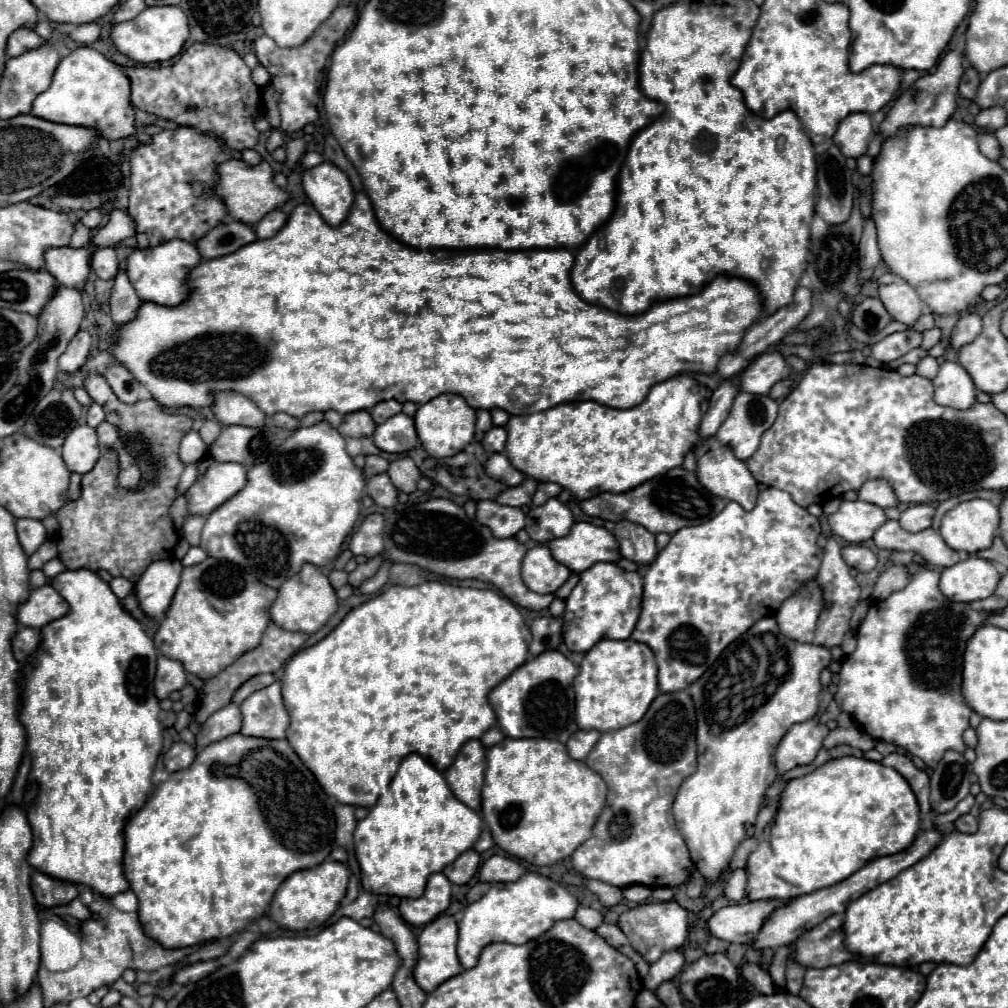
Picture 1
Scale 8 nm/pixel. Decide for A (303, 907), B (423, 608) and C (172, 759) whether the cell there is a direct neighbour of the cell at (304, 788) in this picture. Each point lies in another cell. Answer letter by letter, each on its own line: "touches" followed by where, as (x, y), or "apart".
A: touches (288, 876)
B: touches (308, 768)
C: touches (188, 766)

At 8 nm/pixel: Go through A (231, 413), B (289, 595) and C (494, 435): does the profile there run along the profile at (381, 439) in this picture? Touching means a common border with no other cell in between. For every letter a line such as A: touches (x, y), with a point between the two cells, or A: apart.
A: apart
B: apart
C: apart

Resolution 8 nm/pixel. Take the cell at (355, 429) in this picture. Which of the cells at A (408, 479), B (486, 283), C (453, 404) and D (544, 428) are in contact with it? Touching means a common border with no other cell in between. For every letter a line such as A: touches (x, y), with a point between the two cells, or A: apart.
A: apart
B: touches (355, 410)
C: apart
D: apart

